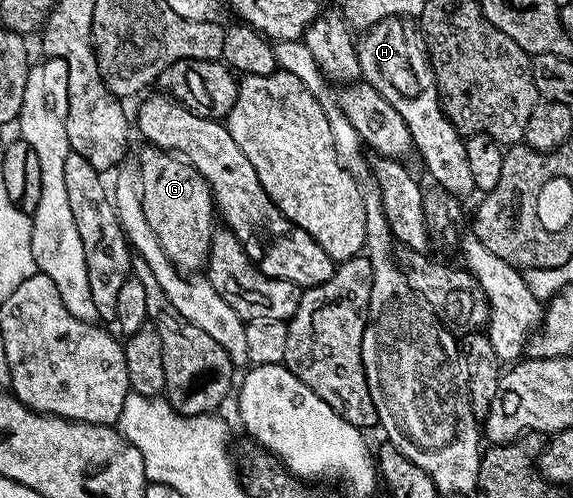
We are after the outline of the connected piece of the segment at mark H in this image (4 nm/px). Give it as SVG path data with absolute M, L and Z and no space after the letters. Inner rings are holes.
M402 18L381 20L358 36L355 52L359 74L403 117L431 181L455 198L465 199L476 192L466 158L466 140L443 111L439 87L424 44L418 38L410 39L403 23L406 22Z

